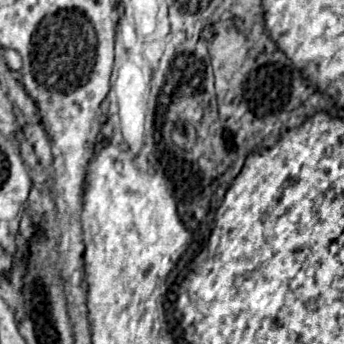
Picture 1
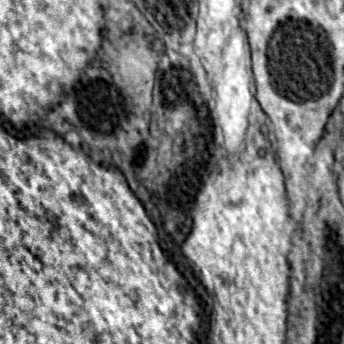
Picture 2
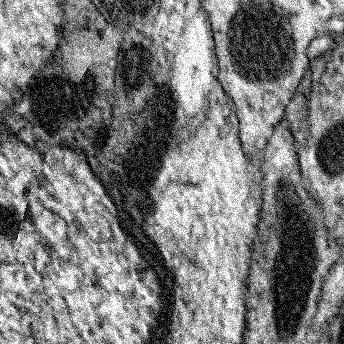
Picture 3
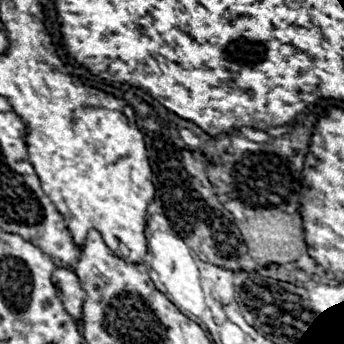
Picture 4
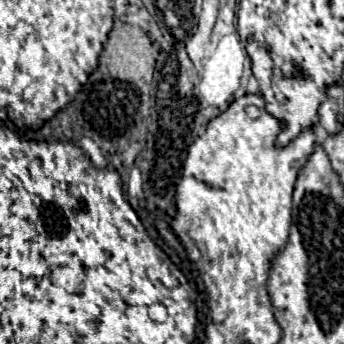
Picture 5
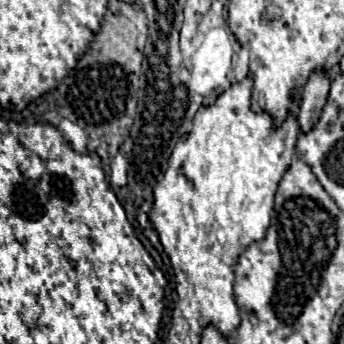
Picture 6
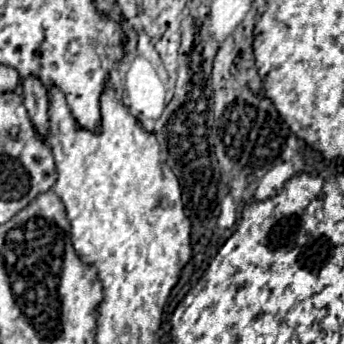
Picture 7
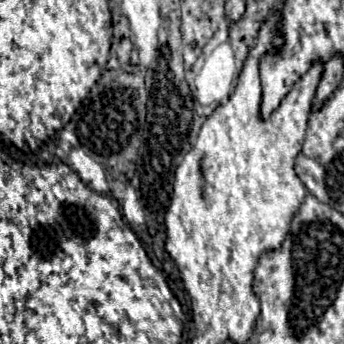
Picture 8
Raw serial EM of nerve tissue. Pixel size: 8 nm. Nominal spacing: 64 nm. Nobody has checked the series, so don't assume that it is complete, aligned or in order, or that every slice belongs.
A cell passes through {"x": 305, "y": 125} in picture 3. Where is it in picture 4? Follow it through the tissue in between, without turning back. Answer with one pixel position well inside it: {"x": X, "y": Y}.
{"x": 63, "y": 280}

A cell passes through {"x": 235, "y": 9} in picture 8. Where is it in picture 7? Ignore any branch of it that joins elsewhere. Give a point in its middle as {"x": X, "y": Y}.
{"x": 126, "y": 2}

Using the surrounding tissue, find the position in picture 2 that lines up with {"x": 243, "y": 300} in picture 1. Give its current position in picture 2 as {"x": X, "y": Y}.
{"x": 129, "y": 315}

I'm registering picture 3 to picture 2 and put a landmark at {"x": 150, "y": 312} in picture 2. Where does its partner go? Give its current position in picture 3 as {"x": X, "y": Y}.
{"x": 110, "y": 292}

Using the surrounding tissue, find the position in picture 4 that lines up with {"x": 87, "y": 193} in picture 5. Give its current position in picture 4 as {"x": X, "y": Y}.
{"x": 226, "y": 99}

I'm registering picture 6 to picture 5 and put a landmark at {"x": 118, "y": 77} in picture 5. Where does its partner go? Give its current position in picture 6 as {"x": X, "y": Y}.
{"x": 105, "y": 62}

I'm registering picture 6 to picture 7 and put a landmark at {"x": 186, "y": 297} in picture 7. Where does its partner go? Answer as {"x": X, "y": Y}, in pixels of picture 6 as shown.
{"x": 153, "y": 260}

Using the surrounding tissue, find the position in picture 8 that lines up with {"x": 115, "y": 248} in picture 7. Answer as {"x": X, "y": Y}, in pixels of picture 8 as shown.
{"x": 238, "y": 246}

